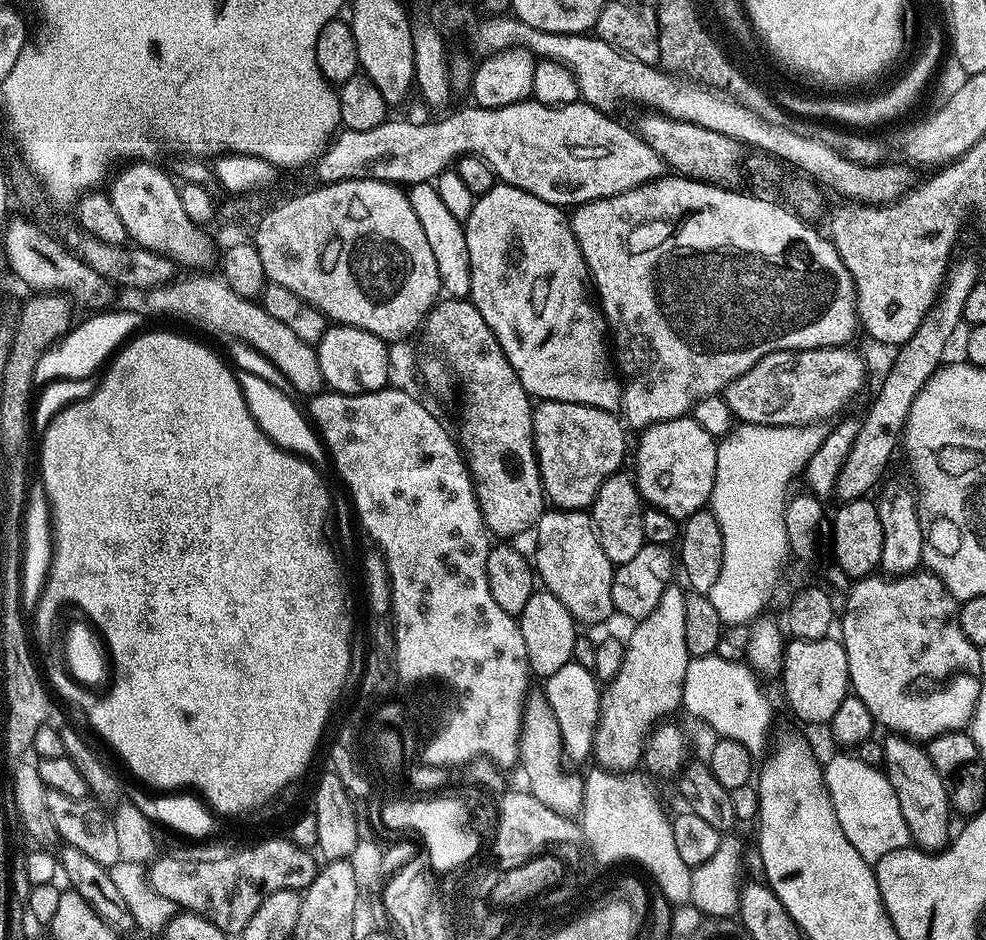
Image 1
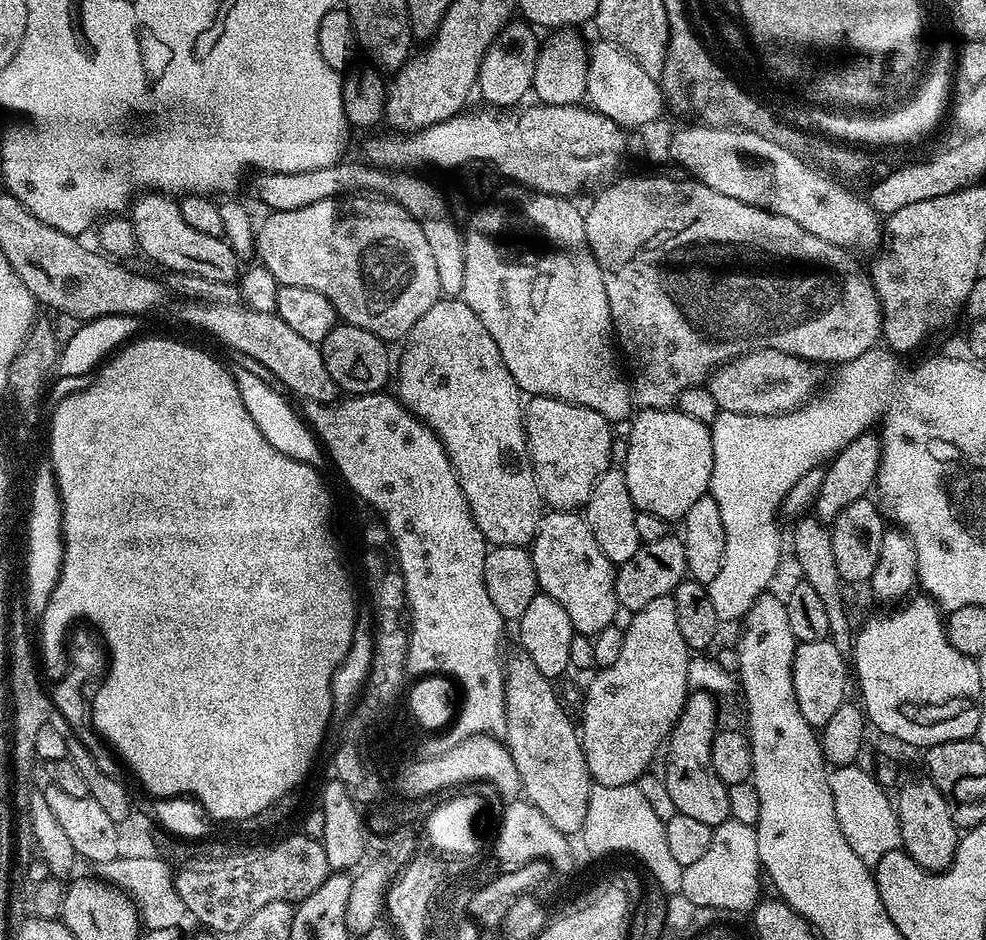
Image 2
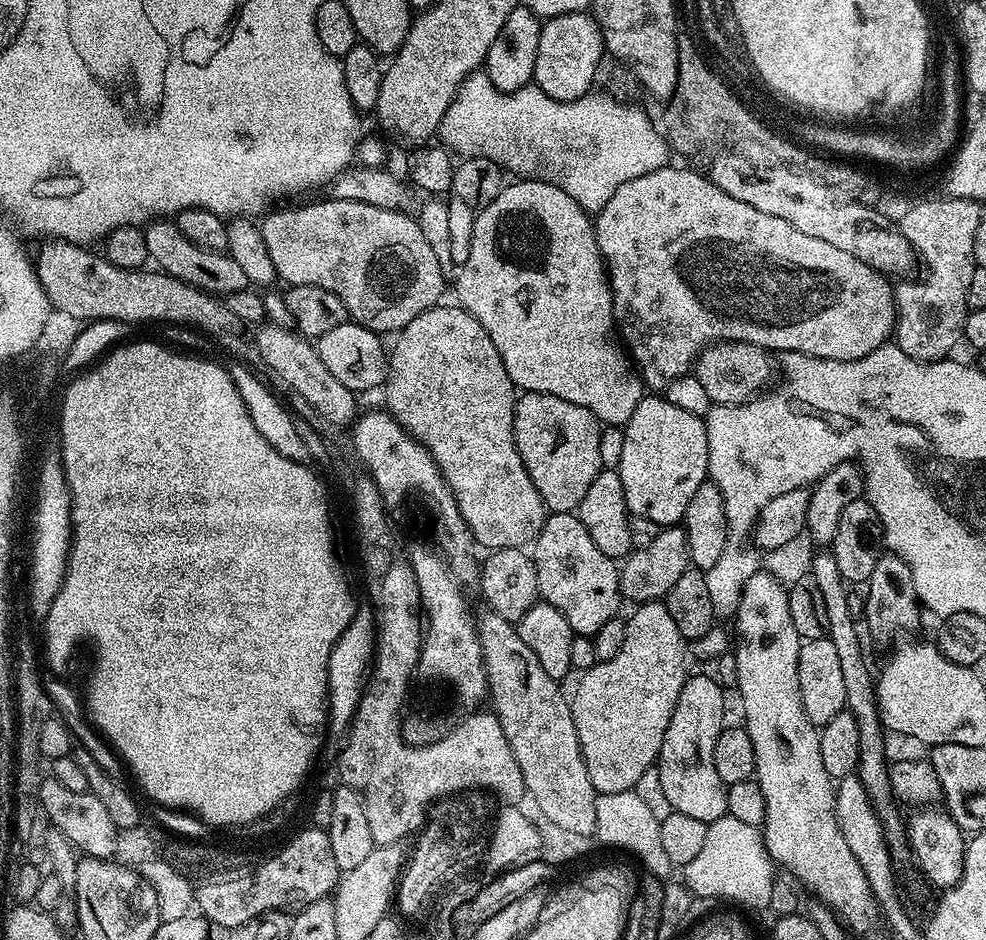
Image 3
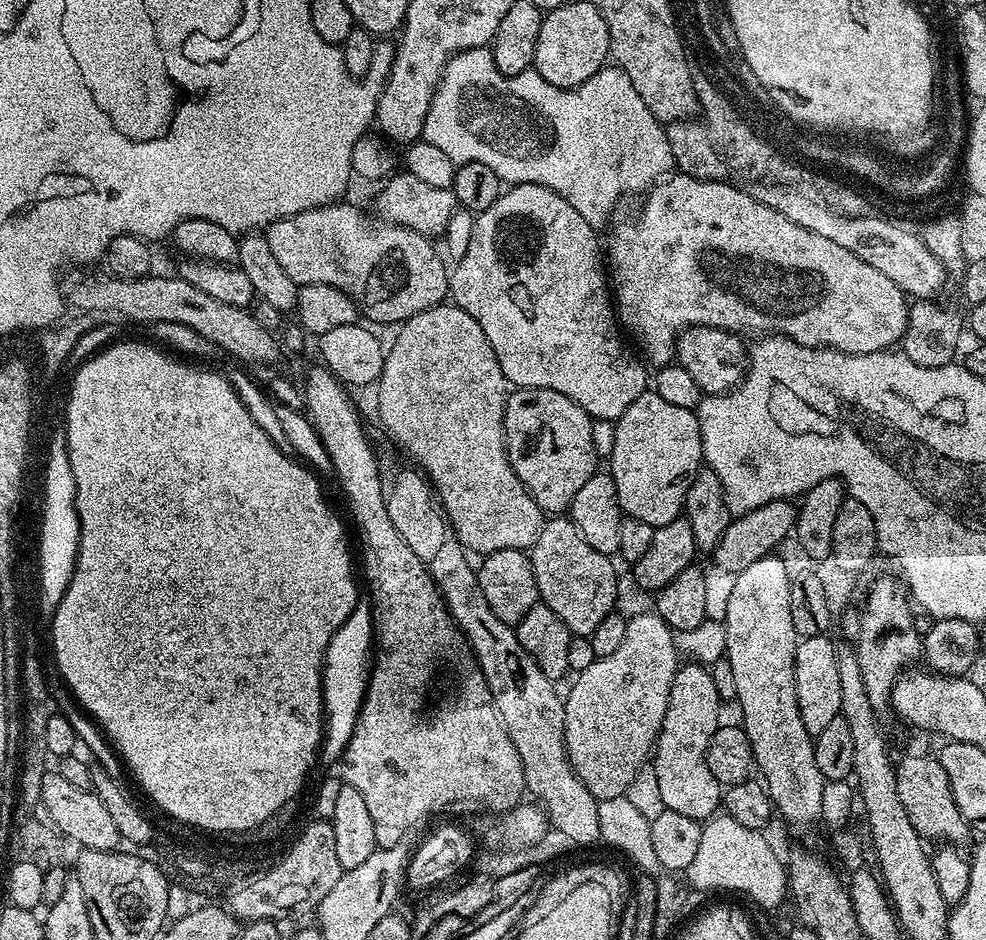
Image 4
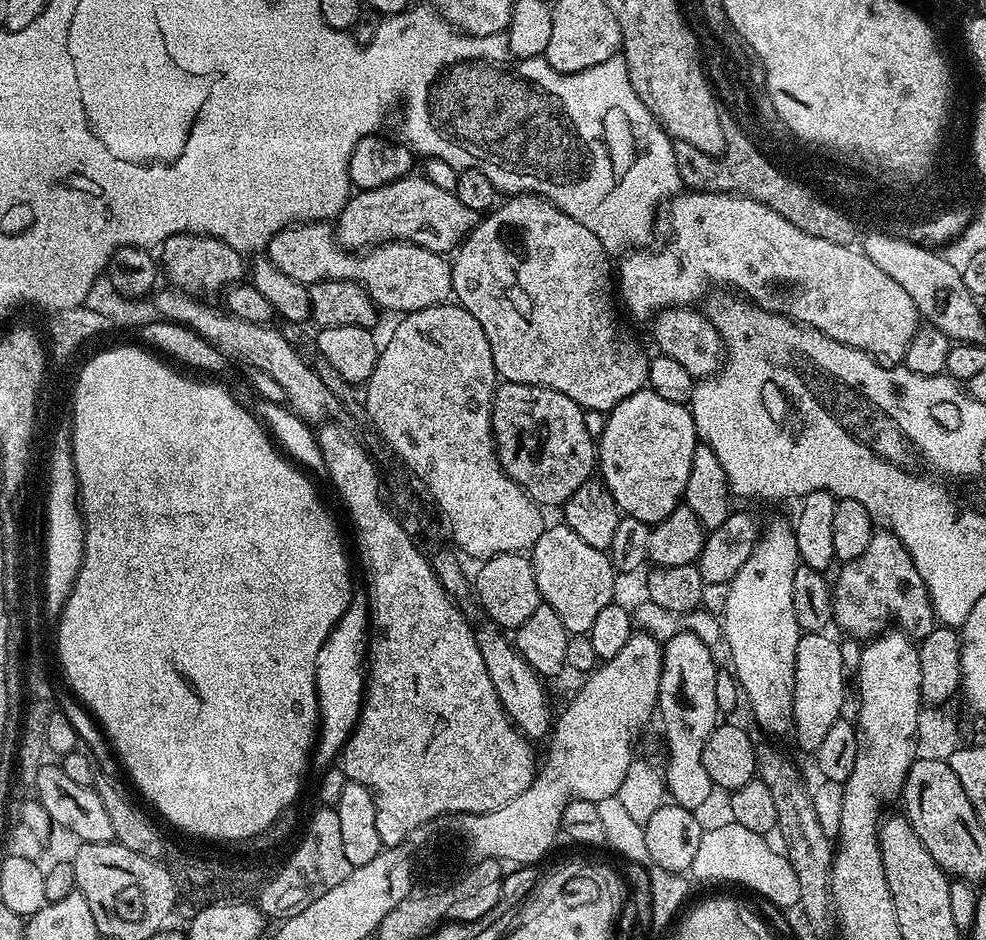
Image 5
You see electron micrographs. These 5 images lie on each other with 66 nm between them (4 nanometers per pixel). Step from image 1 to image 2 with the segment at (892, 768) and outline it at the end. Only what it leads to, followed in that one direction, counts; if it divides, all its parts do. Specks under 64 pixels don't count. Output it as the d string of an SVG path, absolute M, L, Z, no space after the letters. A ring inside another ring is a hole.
M905 779L895 793L897 796L894 796L894 807L896 820L900 824L900 842L903 851L914 858L918 866L922 866L927 872L942 872L952 867L958 843L958 829L950 814L950 806L946 806L946 798L942 798L938 786L931 779L923 779Z

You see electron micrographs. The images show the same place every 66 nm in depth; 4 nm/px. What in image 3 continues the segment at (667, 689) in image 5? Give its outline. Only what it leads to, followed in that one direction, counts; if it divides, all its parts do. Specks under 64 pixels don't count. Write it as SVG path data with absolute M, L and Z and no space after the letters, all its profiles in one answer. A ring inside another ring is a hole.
M689 675L685 679L670 726L666 726L666 738L662 738L660 758L654 765L672 811L698 818L698 822L707 825L728 815L728 789L722 778L718 778L718 770L714 770L714 742L718 742L718 734L726 727L724 692L720 689L723 687L708 676Z

